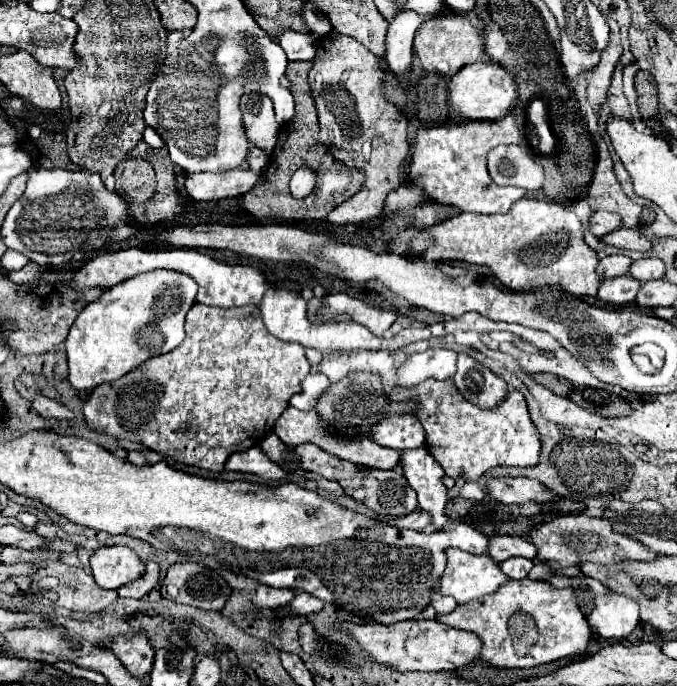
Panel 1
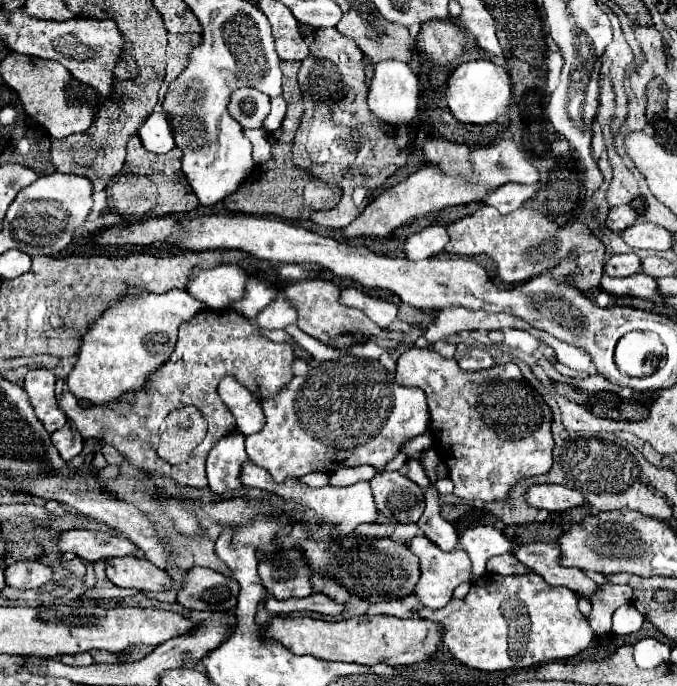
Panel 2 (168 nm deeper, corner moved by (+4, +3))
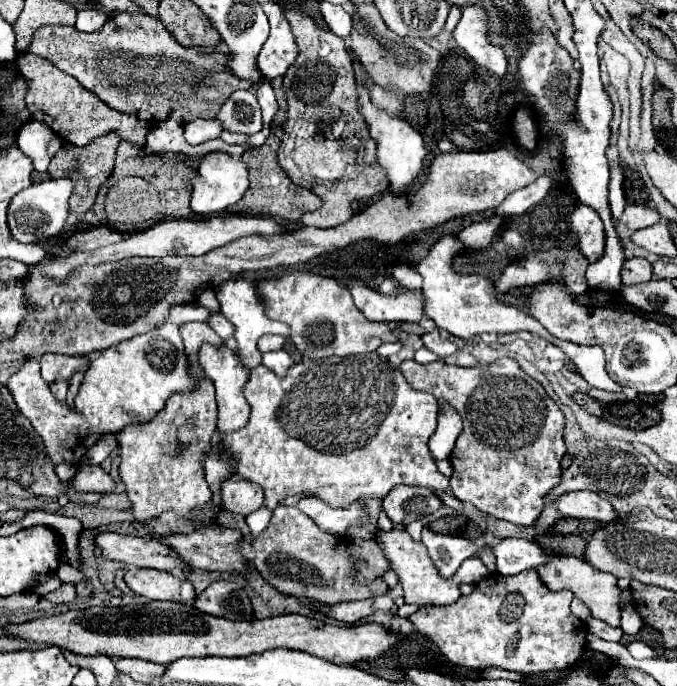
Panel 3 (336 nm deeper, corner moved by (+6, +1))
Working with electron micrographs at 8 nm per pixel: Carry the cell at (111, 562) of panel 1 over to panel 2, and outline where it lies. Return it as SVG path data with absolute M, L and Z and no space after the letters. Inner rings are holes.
M135 556L109 558L105 574L115 586L123 588L137 588L145 592L149 590L159 592L171 588L171 578L145 558L135 558Z

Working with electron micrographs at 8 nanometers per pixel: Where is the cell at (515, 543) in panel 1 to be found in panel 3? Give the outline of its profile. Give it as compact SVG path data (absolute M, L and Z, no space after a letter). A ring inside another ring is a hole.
M551 556L551 564L547 568L537 568L541 580L549 590L571 590L593 614L593 618L599 618L607 622L609 626L619 626L621 624L621 606L619 606L619 596L621 588L617 586L617 578L593 568L587 560L583 558L573 558L573 556Z

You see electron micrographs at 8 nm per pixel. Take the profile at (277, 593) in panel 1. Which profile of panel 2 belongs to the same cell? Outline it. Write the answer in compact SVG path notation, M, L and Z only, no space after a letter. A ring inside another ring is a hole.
M289 550L289 554L273 558L273 562L259 562L259 576L267 592L277 600L313 594L309 584L313 574L305 570L305 562L301 562L301 554L297 554L297 550Z

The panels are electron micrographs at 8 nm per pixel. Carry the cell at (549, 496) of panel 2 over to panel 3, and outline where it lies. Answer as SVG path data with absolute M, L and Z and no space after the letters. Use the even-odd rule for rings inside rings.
M583 490L583 492L569 492L563 494L557 500L557 508L567 518L579 518L579 520L597 520L603 524L617 522L619 516L613 510L611 502L601 498L595 492Z

